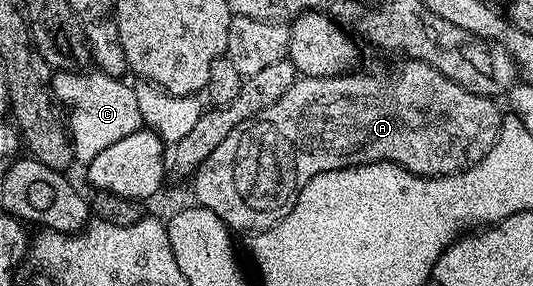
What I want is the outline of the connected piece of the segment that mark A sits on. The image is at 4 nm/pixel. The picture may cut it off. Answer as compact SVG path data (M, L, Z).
M409 60L406 63L402 70L395 71L393 75L350 72L335 76L323 76L322 78L298 77L297 81L291 84L291 88L287 88L287 92L283 92L283 96L279 96L279 100L275 100L275 104L271 104L267 108L263 108L263 112L243 120L243 124L239 124L232 130L227 136L227 140L223 140L223 144L219 144L219 148L215 148L215 152L211 152L211 156L207 156L207 160L203 160L203 164L191 178L193 194L197 197L194 198L196 205L206 206L210 214L225 221L225 225L230 231L260 232L270 230L276 222L283 220L283 216L287 216L287 212L291 212L291 208L295 208L295 200L302 188L312 178L323 172L342 170L348 166L365 166L369 162L394 162L396 166L402 166L403 169L410 170L413 174L421 174L425 178L440 178L443 174L459 174L463 170L472 168L475 163L487 156L487 152L491 152L491 148L499 136L503 110L496 106L498 103L494 99L467 92L459 84L455 84L450 78L428 66L426 62Z

